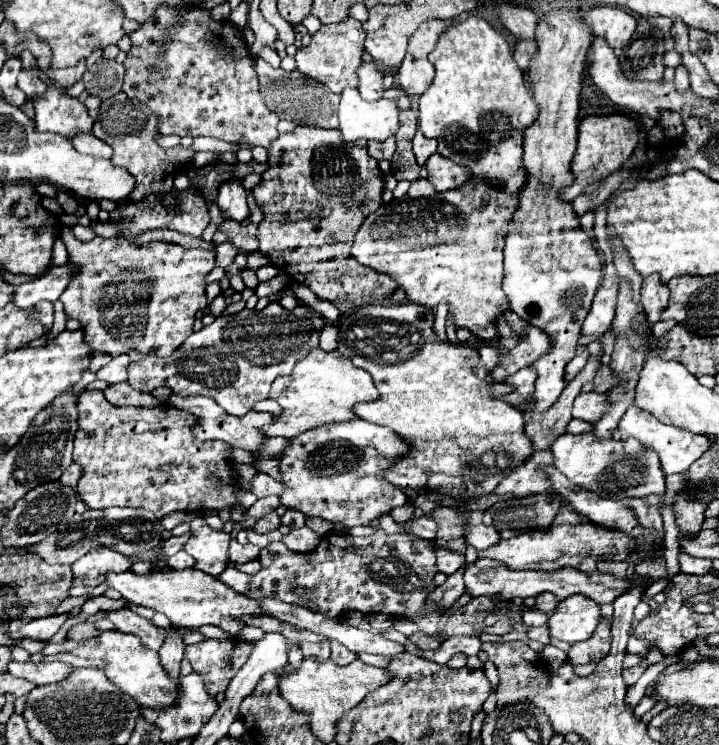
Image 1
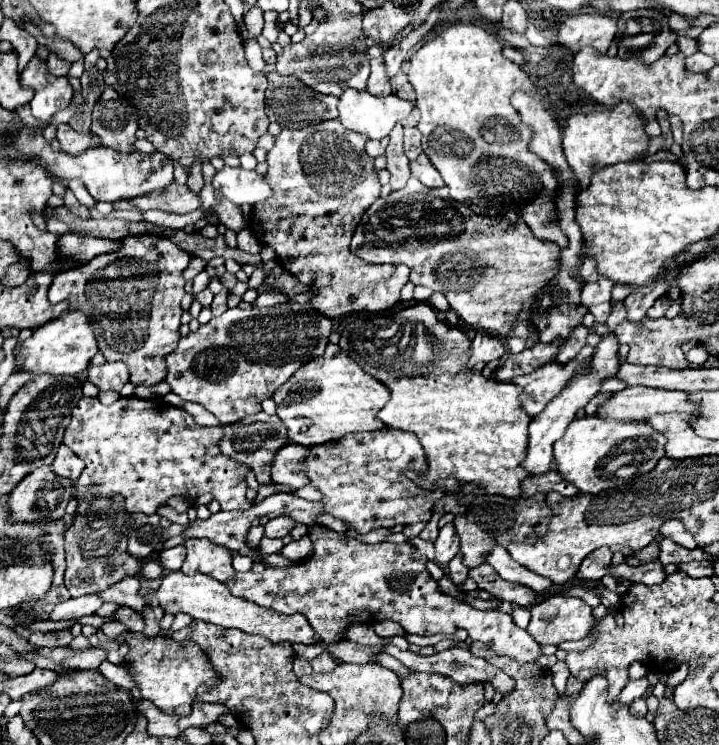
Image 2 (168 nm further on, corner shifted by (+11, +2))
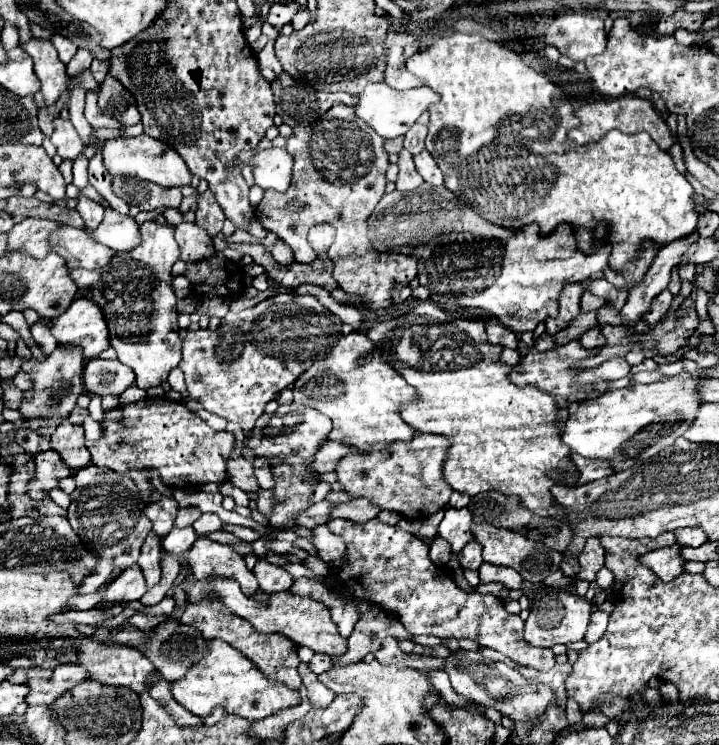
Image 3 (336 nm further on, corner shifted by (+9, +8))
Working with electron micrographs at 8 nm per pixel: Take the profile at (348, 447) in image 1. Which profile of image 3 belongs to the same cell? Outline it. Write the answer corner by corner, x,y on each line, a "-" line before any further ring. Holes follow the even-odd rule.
416,432
406,442
390,442
384,448
372,446
370,452
350,452
338,460
334,474
342,492
352,498
366,498
380,510
392,510
406,518
424,520
448,506
452,488
442,480
442,462
448,442
438,434

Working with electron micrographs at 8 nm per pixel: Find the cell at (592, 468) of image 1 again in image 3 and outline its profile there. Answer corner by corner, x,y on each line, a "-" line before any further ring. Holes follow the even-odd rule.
702,368
696,374
680,372
678,376
662,378
660,382
652,382
652,384
628,384
626,388
600,394
598,398
584,400
578,406
578,410
568,416
568,420
564,424
564,432
562,432
562,442
572,452
576,452
584,458
608,460
614,472
624,472
630,466
634,466
632,462
648,460
648,458
656,456
662,448
674,444
674,440
678,436
682,436
686,432
688,424
694,420
694,414
700,406
700,402
696,398
696,386
698,386
698,380
702,378
700,372
702,372

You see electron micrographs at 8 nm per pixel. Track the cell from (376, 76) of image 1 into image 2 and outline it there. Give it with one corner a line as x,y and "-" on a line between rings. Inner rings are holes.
382,58
372,60
370,62
372,72
368,78
368,92
372,92
374,96
388,96
392,94
392,86
390,86
390,78
386,74
386,64

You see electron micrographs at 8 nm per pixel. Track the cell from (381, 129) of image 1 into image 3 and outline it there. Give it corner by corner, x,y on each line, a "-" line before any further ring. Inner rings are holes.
378,82
378,84
368,84
356,98
358,98
358,104
354,106
356,118
372,126
382,138
396,138
396,136
404,136
408,128
420,118
420,114
428,110
432,102
438,102
440,96
428,86
410,88
410,90
394,90
388,84

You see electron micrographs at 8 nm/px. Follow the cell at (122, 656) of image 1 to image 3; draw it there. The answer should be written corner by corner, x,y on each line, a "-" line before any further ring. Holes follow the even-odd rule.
208,640
206,644
208,652
202,658
202,662
196,662
186,672
186,676
170,682
174,700
192,714
204,718
212,712
214,706
222,706
228,714
236,714
246,720
260,720
300,702
300,694
296,690
290,690
278,682
270,682
266,676
262,676
262,672
258,672
254,664
246,660
246,656
230,648
226,642

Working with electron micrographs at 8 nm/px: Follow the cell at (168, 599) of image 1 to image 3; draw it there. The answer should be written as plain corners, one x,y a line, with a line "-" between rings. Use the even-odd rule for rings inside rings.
208,576
206,580
186,580
186,596
188,602
204,602
204,600
218,600
224,604
232,614
242,616
248,620
258,632
262,634
284,634
298,646
308,646
314,652
322,652
328,656
340,656
346,652
346,640
340,638
336,624
330,620
330,612
322,602
316,602
312,598
302,598
302,596
292,596
290,592
280,592
280,594
268,594
268,592
258,592
252,596
246,596
238,582
232,578
222,578
222,576

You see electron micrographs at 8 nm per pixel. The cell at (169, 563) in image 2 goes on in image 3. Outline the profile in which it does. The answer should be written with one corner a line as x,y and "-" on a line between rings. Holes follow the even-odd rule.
192,526
188,528
172,528
170,534
166,538
162,538
162,548
166,554
172,554
172,556
184,556
190,546
196,542
196,532

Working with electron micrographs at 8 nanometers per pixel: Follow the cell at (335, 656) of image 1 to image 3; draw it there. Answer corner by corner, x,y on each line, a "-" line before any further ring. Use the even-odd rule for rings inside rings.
314,654
314,658
308,662
308,666
310,666
310,670
312,670
314,674
322,674
322,672
326,672
326,670
334,668
334,662
332,662
332,658
330,658
330,656

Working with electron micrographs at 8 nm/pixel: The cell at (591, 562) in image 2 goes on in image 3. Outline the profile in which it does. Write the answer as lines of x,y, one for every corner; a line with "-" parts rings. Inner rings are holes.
588,538
584,544
584,550
578,554
578,562
580,562
580,574
578,580
596,580
596,572
604,566
604,556
606,550
602,546
602,542
598,538

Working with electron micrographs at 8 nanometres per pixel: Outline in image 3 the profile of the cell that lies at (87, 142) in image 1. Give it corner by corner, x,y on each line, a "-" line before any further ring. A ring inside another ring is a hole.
60,116
54,120
54,134
50,136
50,140
62,158
74,160
84,150
84,144
82,144
76,128
72,126
72,122
62,120

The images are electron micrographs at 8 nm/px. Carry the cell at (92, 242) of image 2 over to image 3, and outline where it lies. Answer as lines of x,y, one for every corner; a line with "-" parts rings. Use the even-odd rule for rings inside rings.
104,202
104,220
102,224
90,232
90,236
116,250
116,252
124,252
124,250
132,250
140,244
140,234
138,234
138,224
132,216
122,216
122,214
112,210
110,205

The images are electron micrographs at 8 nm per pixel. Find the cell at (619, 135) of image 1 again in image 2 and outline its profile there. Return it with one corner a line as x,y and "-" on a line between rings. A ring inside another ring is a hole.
620,102
608,110
579,112
568,116
562,129
562,138
563,152
580,182
580,188
586,188
590,184
592,164
610,166
616,162
644,158
650,140
650,136
644,132
644,118
628,102

